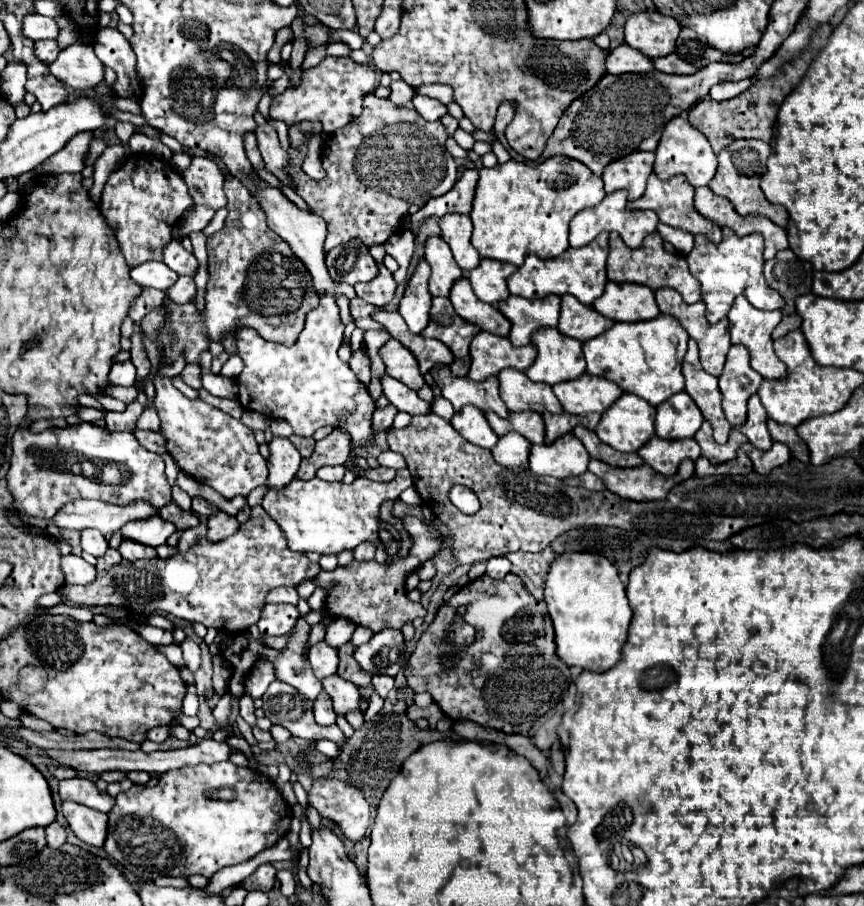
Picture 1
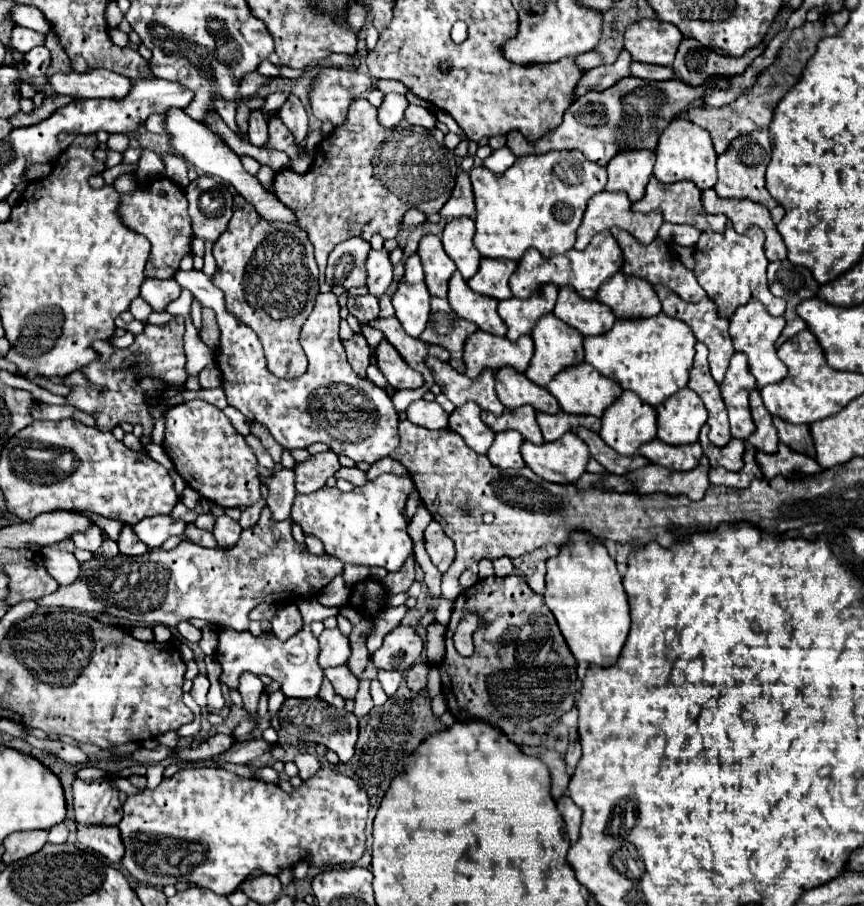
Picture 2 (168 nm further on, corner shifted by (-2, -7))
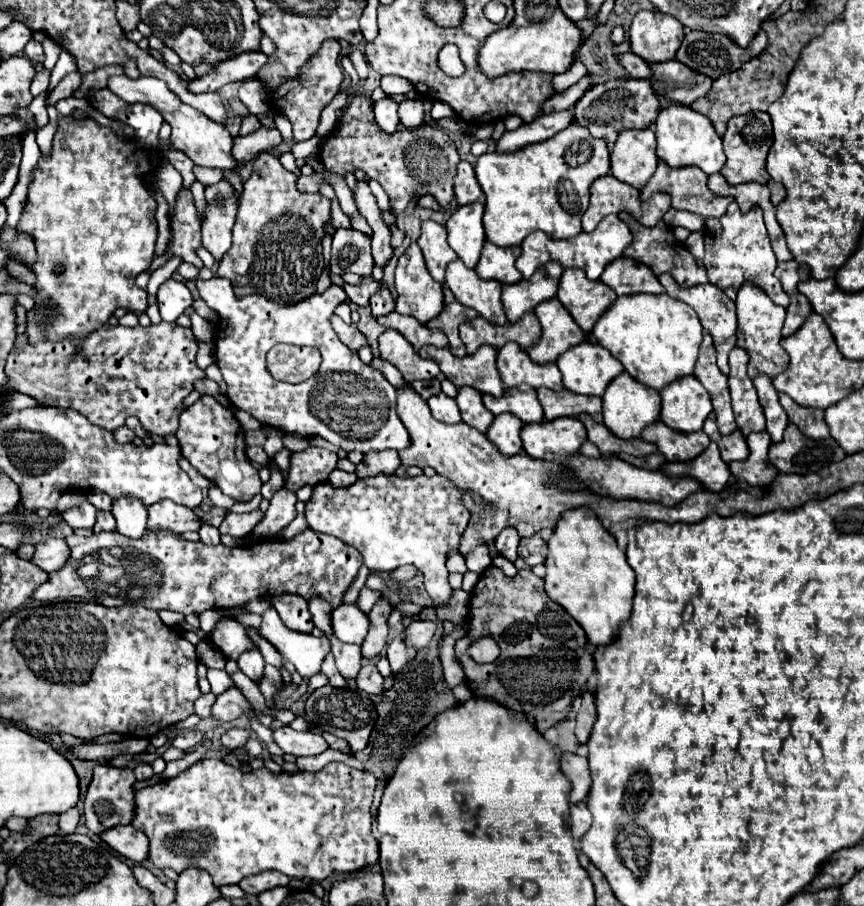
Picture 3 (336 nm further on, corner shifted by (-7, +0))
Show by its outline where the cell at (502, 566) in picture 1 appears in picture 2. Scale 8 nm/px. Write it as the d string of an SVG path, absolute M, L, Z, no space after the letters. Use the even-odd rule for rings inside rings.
M500 557L500 559L492 561L492 563L494 563L494 575L496 577L512 575L512 561L510 561L510 557Z

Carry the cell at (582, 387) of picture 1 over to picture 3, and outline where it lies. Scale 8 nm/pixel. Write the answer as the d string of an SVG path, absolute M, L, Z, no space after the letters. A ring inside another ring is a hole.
M581 342L557 358L563 386L575 394L603 396L607 384L623 372L621 362L603 346Z

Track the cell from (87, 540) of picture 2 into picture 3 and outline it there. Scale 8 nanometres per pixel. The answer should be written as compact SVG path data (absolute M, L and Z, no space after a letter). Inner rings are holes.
M83 502L77 508L69 508L65 512L61 512L61 516L65 518L65 522L71 528L91 528L95 524L95 506L91 502Z

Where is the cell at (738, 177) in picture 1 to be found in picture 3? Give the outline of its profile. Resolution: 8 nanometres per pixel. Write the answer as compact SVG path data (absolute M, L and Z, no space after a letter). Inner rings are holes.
M749 112L747 116L733 116L727 124L727 132L723 136L723 148L725 148L725 154L727 154L727 162L721 170L721 174L725 176L725 180L735 186L735 184L743 184L743 182L761 182L765 186L769 186L771 190L771 202L777 206L783 198L785 198L785 188L775 182L767 168L765 168L765 158L767 158L767 152L773 144L773 130L771 130L771 118L767 112Z

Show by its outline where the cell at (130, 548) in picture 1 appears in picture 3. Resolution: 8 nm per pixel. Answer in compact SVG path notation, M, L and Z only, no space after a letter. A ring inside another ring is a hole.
M133 496L113 500L111 514L117 520L117 532L127 538L139 538L147 530L147 508L141 500L133 500Z

